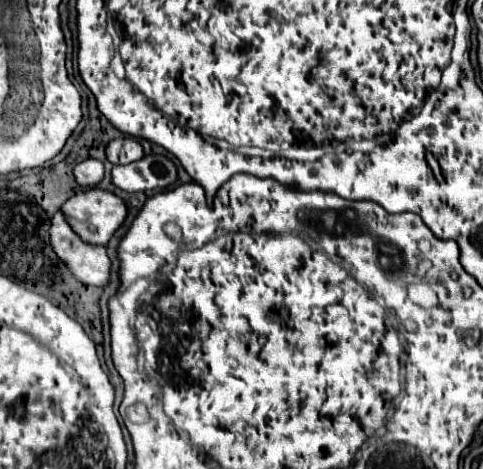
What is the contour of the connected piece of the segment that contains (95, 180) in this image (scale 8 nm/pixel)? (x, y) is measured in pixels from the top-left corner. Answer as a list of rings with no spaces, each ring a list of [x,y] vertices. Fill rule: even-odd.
[[[86,159],[74,167],[76,181],[84,187],[94,187],[104,179],[104,163],[98,159]]]

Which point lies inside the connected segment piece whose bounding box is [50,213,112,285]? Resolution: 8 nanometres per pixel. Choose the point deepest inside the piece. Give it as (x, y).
(90, 263)

